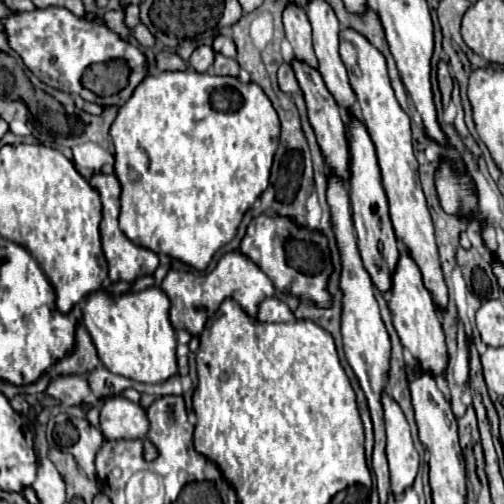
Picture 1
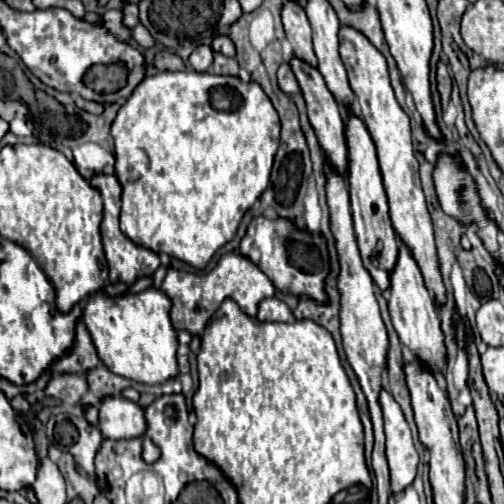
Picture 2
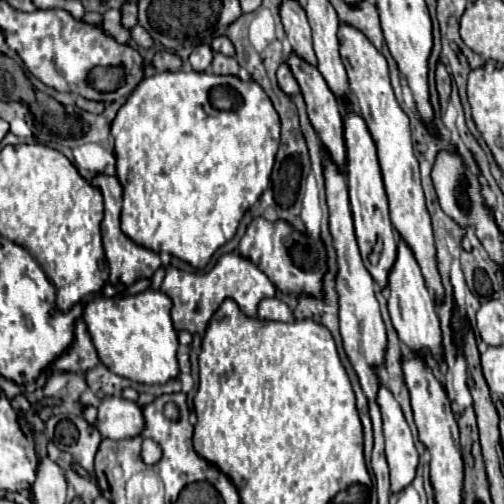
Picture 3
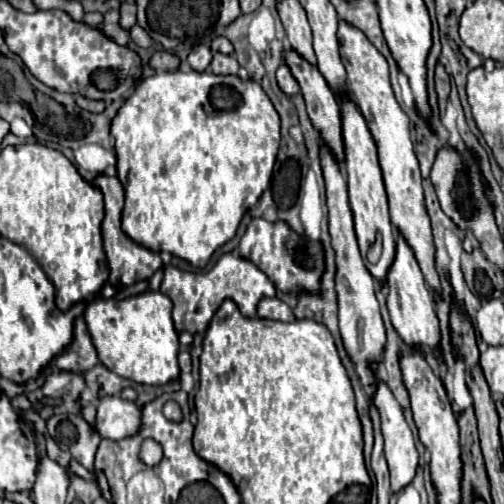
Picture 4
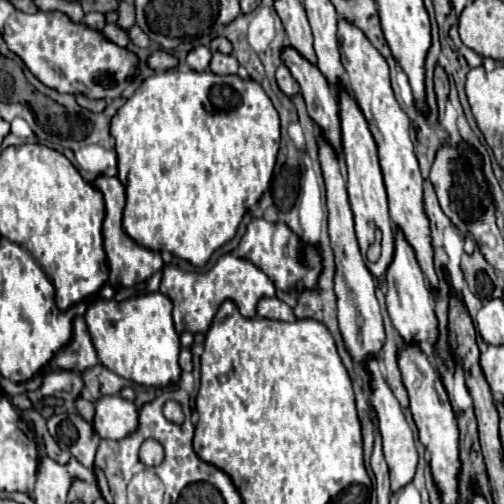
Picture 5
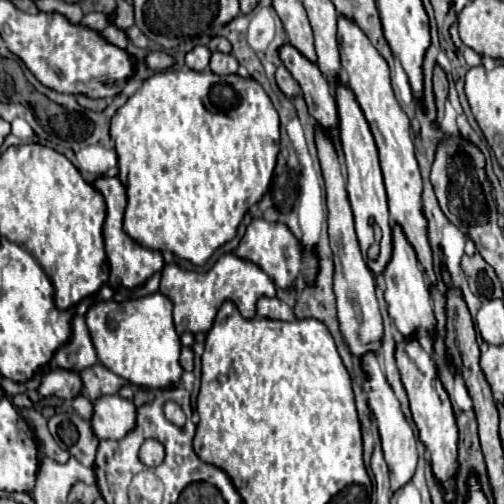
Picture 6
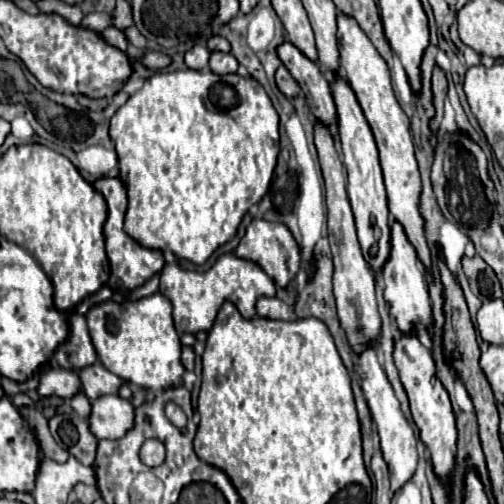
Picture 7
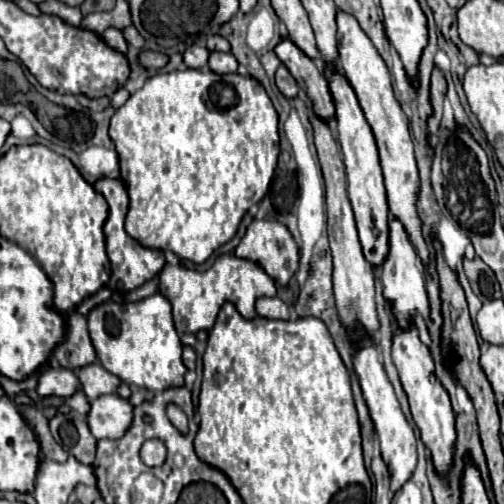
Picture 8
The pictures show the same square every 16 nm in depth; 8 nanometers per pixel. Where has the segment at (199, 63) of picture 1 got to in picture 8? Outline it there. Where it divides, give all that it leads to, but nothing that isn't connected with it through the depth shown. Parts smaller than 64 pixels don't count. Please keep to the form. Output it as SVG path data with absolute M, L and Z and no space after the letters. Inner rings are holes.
M192 46L192 48L188 48L184 52L184 62L186 62L188 68L196 68L198 70L198 68L204 68L208 64L208 56L210 56L208 48Z

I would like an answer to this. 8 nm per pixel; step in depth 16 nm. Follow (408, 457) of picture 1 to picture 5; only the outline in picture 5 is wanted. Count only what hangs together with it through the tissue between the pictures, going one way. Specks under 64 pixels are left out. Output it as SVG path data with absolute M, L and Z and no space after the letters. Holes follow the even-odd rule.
M372 364L372 372L376 372L376 380L372 380L370 404L376 408L376 412L380 416L380 432L382 432L382 440L384 440L384 456L386 456L386 462L388 462L388 468L390 468L390 488L395 493L400 488L404 488L408 482L412 482L416 466L418 466L418 452L416 452L416 444L414 444L414 434L412 434L404 414L402 414L402 408L400 408L398 400L394 398L392 390L384 382L384 378L380 374L380 366Z

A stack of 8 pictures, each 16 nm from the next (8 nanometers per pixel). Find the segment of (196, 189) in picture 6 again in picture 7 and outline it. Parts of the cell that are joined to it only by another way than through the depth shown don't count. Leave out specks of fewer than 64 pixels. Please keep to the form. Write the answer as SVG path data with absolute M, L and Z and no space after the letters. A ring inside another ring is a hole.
M176 70L176 72L160 72L160 74L150 76L144 82L144 86L136 94L132 94L122 108L116 110L116 114L112 116L112 122L110 122L110 136L116 144L118 162L122 162L120 178L124 180L124 186L128 192L128 208L126 208L126 216L124 216L126 234L146 248L170 250L178 258L186 258L194 264L204 264L218 246L222 246L234 238L238 224L242 222L248 208L252 204L258 204L262 200L264 192L268 192L268 186L270 186L270 180L272 180L272 174L276 168L276 156L280 152L280 148L278 148L278 144L280 144L278 112L274 110L264 88L252 78L242 78L238 74L218 76L210 70Z

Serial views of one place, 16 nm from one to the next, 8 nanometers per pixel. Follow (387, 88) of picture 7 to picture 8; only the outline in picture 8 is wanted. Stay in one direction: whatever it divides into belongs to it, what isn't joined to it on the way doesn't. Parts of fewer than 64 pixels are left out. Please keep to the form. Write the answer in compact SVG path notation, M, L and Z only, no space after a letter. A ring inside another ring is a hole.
M338 12L336 22L338 22L336 38L338 38L338 52L340 52L338 66L340 66L340 72L346 76L348 84L352 86L352 90L360 102L360 108L374 132L374 138L376 138L376 144L380 150L380 164L382 164L382 172L384 172L390 216L396 216L396 220L400 220L404 224L404 230L410 236L410 242L416 246L418 256L422 258L424 264L428 264L430 252L428 252L426 240L422 236L422 220L416 210L418 192L420 192L420 176L418 176L418 168L416 168L412 138L408 132L408 118L402 112L396 96L394 96L386 62L376 52L374 44L364 34L364 30L356 22L356 18L346 12Z

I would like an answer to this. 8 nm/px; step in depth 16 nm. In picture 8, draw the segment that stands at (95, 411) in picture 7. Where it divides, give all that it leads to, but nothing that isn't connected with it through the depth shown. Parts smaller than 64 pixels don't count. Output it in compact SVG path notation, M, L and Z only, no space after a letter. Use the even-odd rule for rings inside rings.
M118 394L100 396L90 402L88 426L90 432L100 438L120 438L132 426L132 404Z

